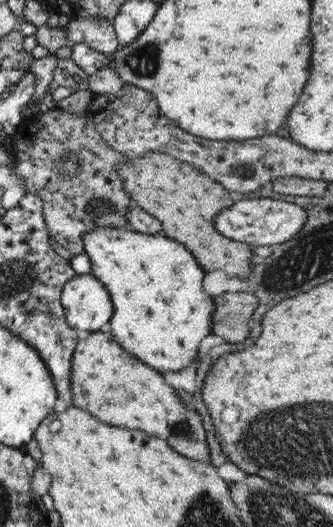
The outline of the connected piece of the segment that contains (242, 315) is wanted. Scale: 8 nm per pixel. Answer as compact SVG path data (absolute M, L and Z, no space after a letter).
M240 289L239 295L229 293L229 295L221 295L221 299L219 299L219 296L215 296L213 301L215 303L213 335L218 335L222 339L225 339L225 341L231 341L231 343L237 343L243 341L243 339L247 339L247 337L249 337L249 327L247 327L247 323L249 323L249 317L251 317L253 309L257 307L257 299L255 299L255 296L246 292L241 293Z

